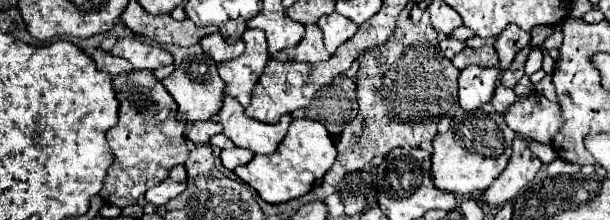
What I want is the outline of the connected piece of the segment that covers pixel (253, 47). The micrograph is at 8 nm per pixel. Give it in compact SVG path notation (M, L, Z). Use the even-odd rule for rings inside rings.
M246 30L244 42L246 42L244 54L230 62L220 62L218 74L226 82L224 94L236 98L244 108L248 108L252 88L262 76L270 56L266 46L266 36L262 34L262 30Z

